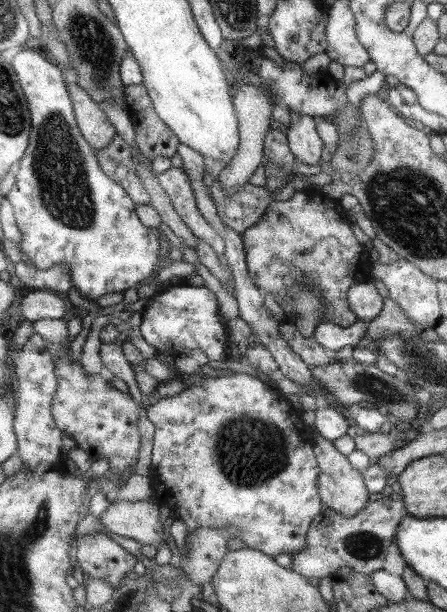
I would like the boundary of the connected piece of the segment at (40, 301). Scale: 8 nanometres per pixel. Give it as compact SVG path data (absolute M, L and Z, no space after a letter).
M39 289L27 292L20 306L22 318L30 322L36 322L40 319L61 319L67 312L60 297Z

